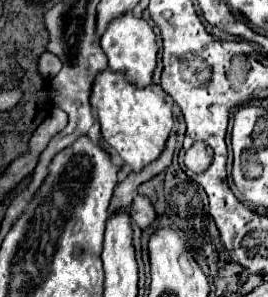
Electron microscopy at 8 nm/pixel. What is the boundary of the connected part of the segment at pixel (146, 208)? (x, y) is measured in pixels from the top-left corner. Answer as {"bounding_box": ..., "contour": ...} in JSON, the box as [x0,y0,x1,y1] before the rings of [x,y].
{"bounding_box":[131,196,155,228],"contour":[[[135,196],[133,204],[131,204],[131,218],[137,226],[141,228],[149,228],[155,222],[155,210],[151,206],[151,202],[145,196]]]}

